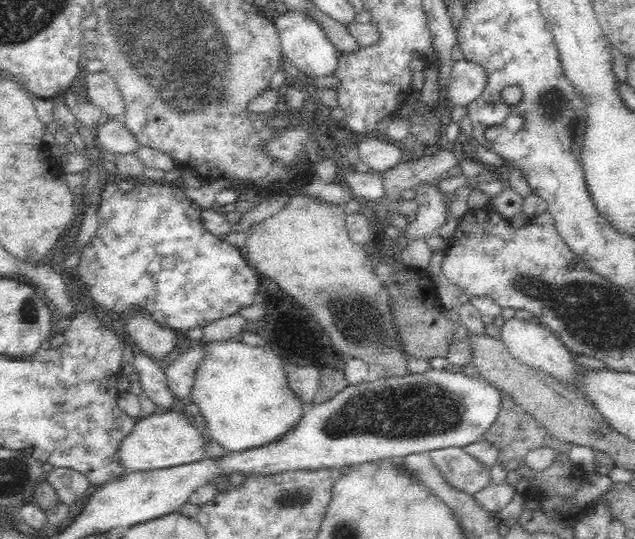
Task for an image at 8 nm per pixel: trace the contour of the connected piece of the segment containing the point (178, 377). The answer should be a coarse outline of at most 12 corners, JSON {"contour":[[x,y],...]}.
{"contour":[[194,343],[164,371],[179,403],[190,396],[198,370],[208,356]]}

